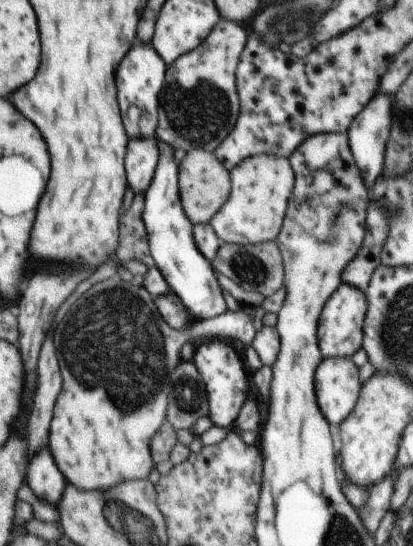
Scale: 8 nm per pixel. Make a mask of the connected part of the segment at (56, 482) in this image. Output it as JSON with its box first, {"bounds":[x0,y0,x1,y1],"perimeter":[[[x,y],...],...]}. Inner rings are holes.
{"bounds":[26,449,67,506],"perimeter":[[[43,449],[35,459],[28,460],[26,481],[37,499],[49,501],[54,506],[61,501],[67,483],[62,470],[53,465],[49,449]]]}

